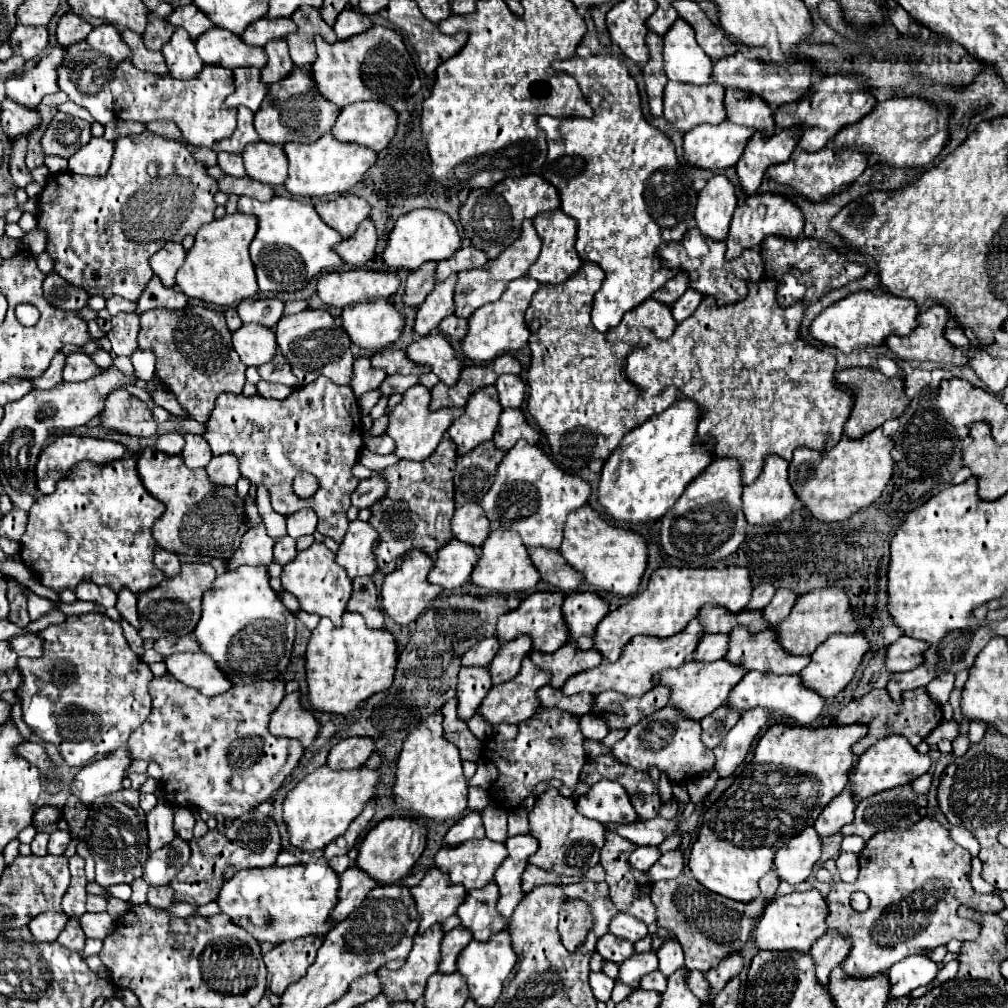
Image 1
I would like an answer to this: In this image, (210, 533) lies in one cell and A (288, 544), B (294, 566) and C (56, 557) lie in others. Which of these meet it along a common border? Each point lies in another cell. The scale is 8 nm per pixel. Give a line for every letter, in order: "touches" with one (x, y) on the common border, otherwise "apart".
A: apart
B: apart
C: touches (153, 496)

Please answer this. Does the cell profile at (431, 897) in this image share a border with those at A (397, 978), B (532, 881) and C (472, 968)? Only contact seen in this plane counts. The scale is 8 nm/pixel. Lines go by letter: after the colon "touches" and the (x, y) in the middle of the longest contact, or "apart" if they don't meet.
A: touches (429, 928)
B: apart
C: apart

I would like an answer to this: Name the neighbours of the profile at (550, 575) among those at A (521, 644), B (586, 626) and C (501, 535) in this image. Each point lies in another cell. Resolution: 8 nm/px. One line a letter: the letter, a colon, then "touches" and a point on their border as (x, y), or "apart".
A: apart
B: touches (573, 591)
C: touches (533, 564)

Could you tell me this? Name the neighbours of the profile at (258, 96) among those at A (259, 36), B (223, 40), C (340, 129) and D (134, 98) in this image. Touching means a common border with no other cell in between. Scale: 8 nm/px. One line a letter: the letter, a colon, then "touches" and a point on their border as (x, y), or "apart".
A: apart
B: touches (247, 66)
C: apart
D: touches (231, 93)

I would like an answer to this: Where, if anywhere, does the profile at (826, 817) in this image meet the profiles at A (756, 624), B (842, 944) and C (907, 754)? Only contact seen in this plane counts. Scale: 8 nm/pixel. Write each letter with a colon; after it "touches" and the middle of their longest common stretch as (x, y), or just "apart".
A: apart
B: apart
C: touches (852, 793)

